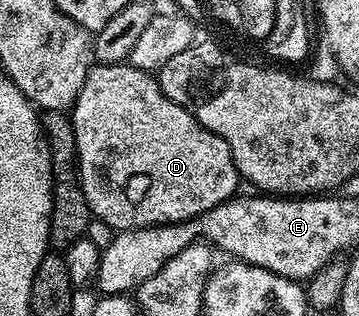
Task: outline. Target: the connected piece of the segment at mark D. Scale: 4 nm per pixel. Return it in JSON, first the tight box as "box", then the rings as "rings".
{"box":[71,62,239,230],"rings":[[[122,62],[120,64],[94,63],[89,72],[85,75],[83,86],[79,90],[77,100],[74,101],[71,109],[71,119],[75,130],[75,146],[77,147],[77,158],[75,167],[79,177],[79,187],[87,198],[87,206],[90,213],[96,219],[107,222],[115,230],[126,228],[154,228],[156,224],[178,224],[184,220],[195,220],[202,216],[207,210],[219,206],[224,200],[230,199],[238,191],[239,173],[231,150],[223,138],[211,134],[200,122],[192,111],[188,112],[185,104],[176,104],[159,86],[156,75],[151,72],[144,72],[135,67],[134,64]]]}

